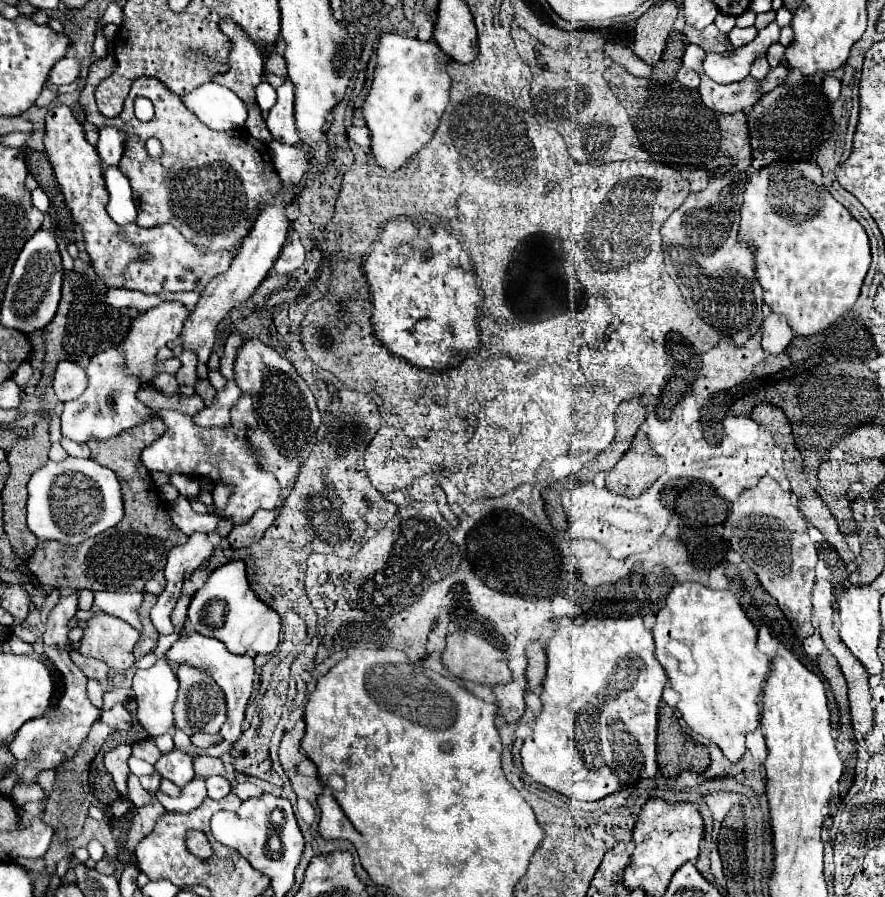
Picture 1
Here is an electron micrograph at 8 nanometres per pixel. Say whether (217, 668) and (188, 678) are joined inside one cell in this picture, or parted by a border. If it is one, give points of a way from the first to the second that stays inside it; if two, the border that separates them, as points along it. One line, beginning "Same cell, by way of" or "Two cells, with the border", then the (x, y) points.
Two cells, with the border (180, 664), (191, 664), (194, 665), (194, 668), (206, 671), (215, 680), (215, 683), (221, 687), (228, 707), (227, 721), (224, 724)

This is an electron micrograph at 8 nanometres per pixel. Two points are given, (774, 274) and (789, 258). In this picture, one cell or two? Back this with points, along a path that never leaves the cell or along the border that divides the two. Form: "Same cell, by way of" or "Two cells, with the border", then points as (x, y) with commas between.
Same cell, by way of (774, 271)

